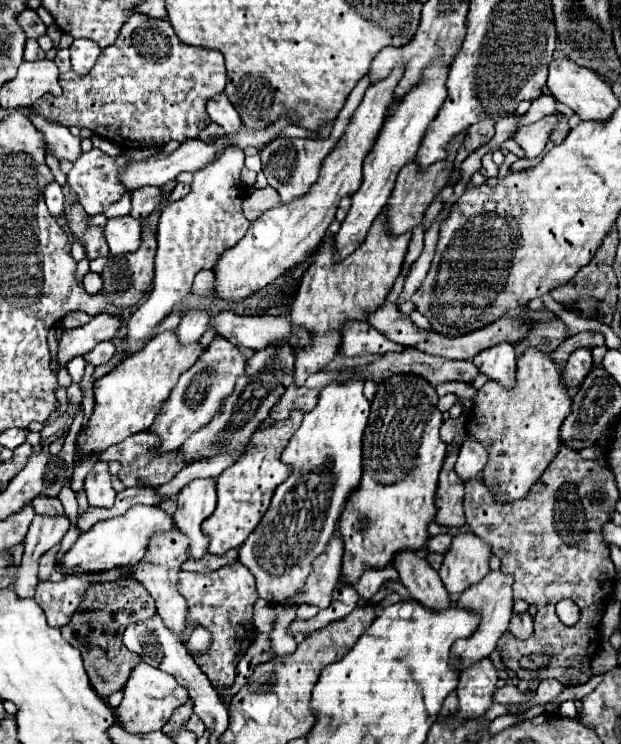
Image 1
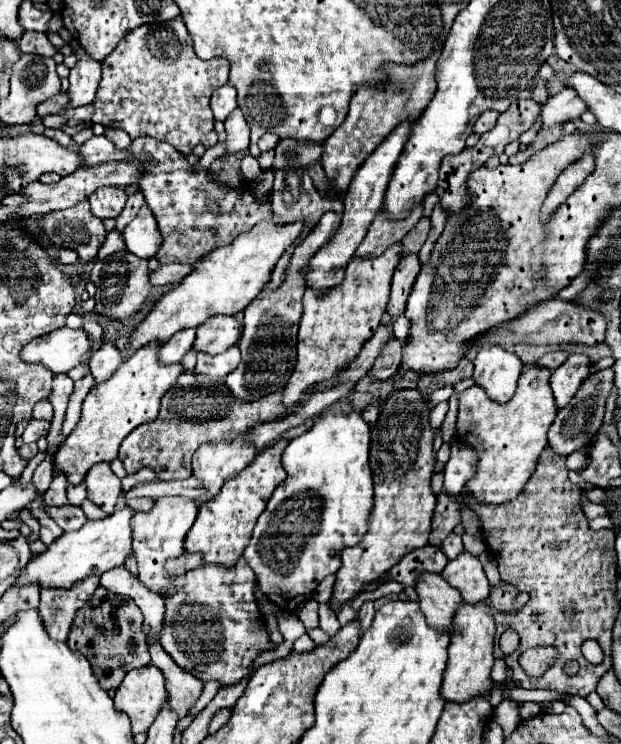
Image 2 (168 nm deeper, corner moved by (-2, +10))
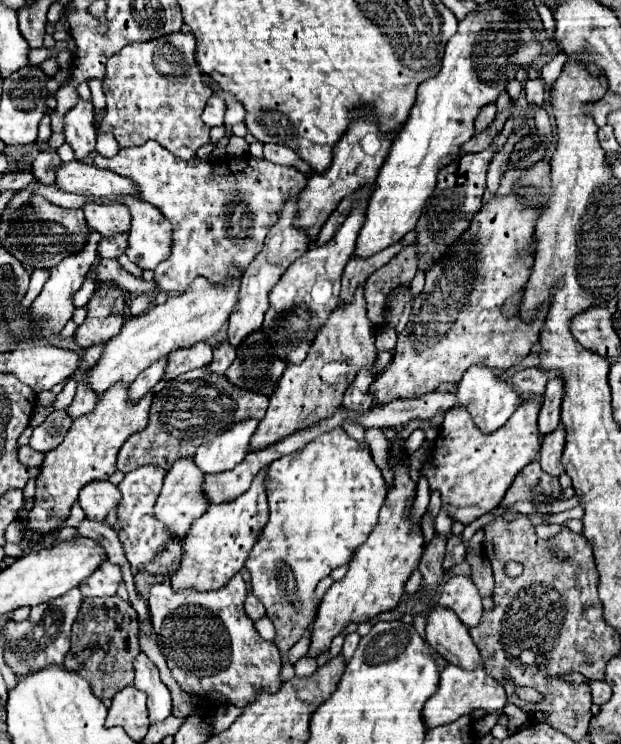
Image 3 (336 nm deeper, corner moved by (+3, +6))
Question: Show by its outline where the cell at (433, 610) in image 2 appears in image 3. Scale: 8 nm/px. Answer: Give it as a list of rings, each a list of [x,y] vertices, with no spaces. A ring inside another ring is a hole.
[[[436,606],[426,614],[426,620],[426,640],[442,658],[464,670],[484,666],[480,652],[468,634],[468,628],[460,624],[458,616],[452,610]]]

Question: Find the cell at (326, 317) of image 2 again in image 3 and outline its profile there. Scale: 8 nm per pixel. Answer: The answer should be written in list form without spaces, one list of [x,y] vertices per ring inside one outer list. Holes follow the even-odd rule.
[[[358,288],[354,302],[344,308],[336,308],[324,328],[318,332],[306,360],[298,366],[286,366],[276,392],[270,396],[270,406],[266,416],[260,420],[256,434],[250,440],[250,450],[262,450],[280,442],[282,438],[310,428],[320,420],[330,418],[342,404],[346,388],[354,382],[360,370],[368,370],[376,360],[374,328],[366,318],[364,290]]]

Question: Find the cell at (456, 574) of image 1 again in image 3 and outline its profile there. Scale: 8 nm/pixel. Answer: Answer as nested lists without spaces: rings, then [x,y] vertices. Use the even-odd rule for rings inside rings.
[[[468,576],[450,578],[442,586],[438,606],[452,610],[466,628],[478,626],[482,618],[482,598]]]

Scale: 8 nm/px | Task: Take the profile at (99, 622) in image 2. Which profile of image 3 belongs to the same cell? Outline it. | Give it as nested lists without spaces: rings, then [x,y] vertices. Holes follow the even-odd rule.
[[[118,596],[110,598],[86,598],[80,606],[78,618],[72,626],[72,648],[66,656],[64,668],[80,674],[100,700],[112,700],[122,688],[134,680],[132,660],[138,656],[138,614],[128,602]]]

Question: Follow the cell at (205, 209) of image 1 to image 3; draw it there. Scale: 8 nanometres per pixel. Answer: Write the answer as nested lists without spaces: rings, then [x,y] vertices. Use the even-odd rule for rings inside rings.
[[[202,74],[202,76],[204,76],[204,84],[208,84],[214,94],[218,94],[220,98],[224,98],[224,102],[226,102],[226,122],[224,122],[224,126],[226,126],[226,130],[232,130],[232,126],[234,126],[236,122],[244,120],[244,106],[236,100],[236,96],[232,96],[230,92],[220,90],[220,88],[216,86],[216,82],[214,82],[208,74]]]

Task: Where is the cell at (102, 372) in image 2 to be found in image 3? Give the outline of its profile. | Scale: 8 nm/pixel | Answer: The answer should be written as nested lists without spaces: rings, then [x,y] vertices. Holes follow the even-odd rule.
[[[80,380],[80,382],[78,382],[78,390],[76,390],[76,396],[74,396],[74,402],[66,408],[66,414],[68,414],[72,420],[76,420],[76,418],[80,418],[80,416],[90,414],[90,412],[94,410],[96,402],[98,402],[98,396],[86,386],[84,380]]]

